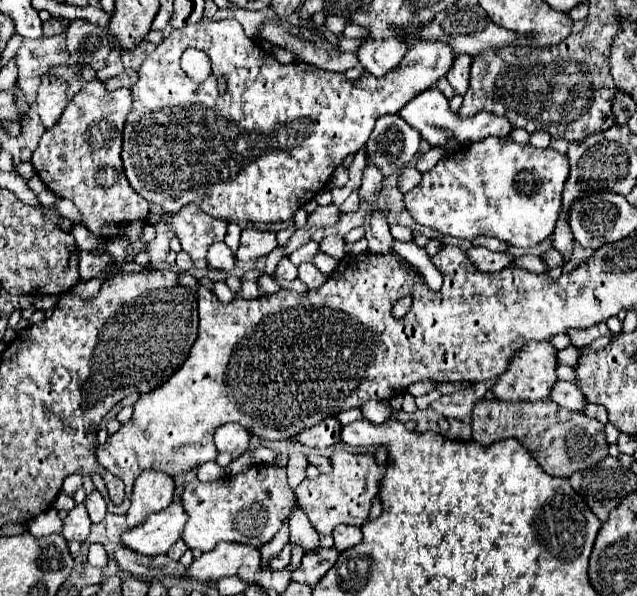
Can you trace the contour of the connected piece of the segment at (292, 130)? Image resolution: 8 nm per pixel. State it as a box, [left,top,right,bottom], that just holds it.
[122,19,454,223]

